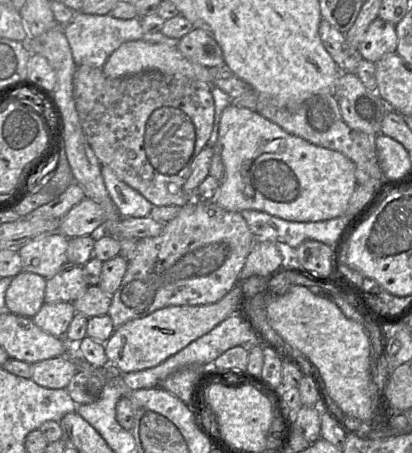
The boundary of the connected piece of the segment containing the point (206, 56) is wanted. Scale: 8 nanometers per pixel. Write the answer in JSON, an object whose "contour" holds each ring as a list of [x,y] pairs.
{"contour":[[[193,28],[179,39],[177,49],[192,62],[211,68],[224,64],[222,50],[205,30]]]}

